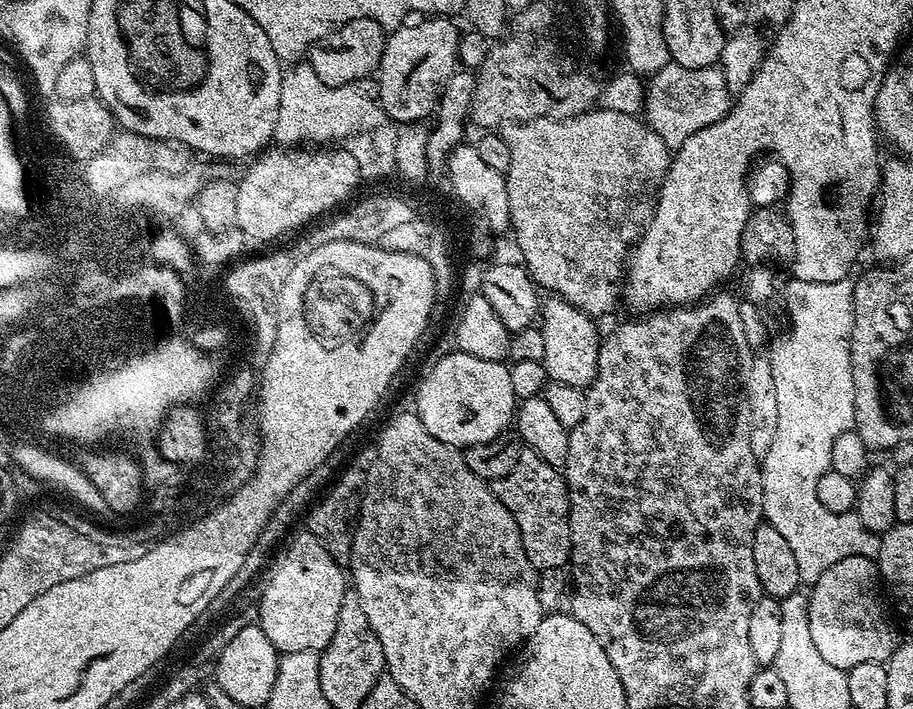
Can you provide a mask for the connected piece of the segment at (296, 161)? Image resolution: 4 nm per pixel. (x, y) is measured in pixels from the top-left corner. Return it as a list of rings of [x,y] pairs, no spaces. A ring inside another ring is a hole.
[[[272,146],[261,151],[236,184],[238,210],[235,227],[248,240],[276,240],[287,232],[295,233],[311,225],[317,218],[343,205],[362,177],[351,151],[344,149],[343,152],[340,148],[343,147]]]

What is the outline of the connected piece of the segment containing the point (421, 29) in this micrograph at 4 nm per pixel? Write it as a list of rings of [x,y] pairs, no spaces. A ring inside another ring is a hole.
[[[429,15],[427,18],[417,20],[420,20],[417,24],[405,22],[387,33],[378,69],[381,86],[378,103],[384,113],[400,126],[412,124],[415,120],[426,119],[427,121],[435,113],[437,104],[440,103],[440,95],[446,82],[450,82],[450,78],[458,70],[458,42],[462,35],[461,29],[456,29],[451,24],[453,21],[447,16]]]

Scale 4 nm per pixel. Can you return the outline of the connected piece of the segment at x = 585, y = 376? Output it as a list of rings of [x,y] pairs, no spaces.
[[[549,295],[547,299],[540,305],[538,327],[544,339],[546,354],[542,363],[549,381],[557,380],[566,382],[566,386],[587,389],[598,370],[602,332],[596,329],[597,321],[578,310],[578,306],[558,296]]]

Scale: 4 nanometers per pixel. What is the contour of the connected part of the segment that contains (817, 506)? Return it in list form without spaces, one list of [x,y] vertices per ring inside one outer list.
[[[789,279],[789,284],[782,288],[784,308],[788,311],[788,320],[792,325],[785,336],[771,341],[770,359],[774,370],[774,386],[778,390],[778,430],[770,450],[762,458],[762,494],[764,495],[764,520],[790,545],[798,565],[798,578],[801,585],[811,586],[842,558],[851,556],[880,555],[880,536],[871,532],[859,521],[855,511],[834,514],[822,506],[816,497],[816,483],[824,472],[832,467],[830,450],[834,438],[840,432],[853,431],[854,418],[854,378],[850,370],[850,334],[854,326],[852,309],[851,279],[838,282],[802,282]]]

